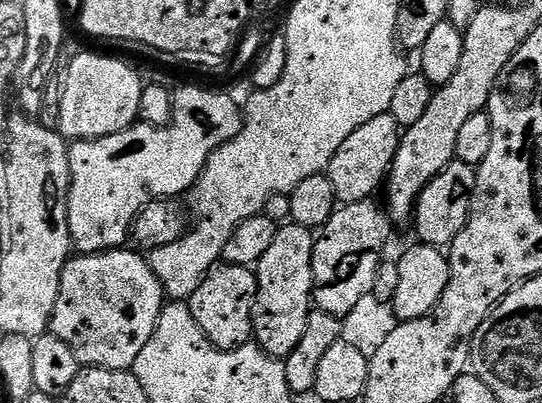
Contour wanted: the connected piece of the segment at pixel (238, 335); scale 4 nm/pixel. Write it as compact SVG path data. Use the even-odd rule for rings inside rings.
M218 262L212 270L199 282L199 286L189 295L188 306L195 322L199 322L199 330L219 350L235 350L239 346L250 343L253 340L253 307L257 297L257 273L253 268L244 268Z

